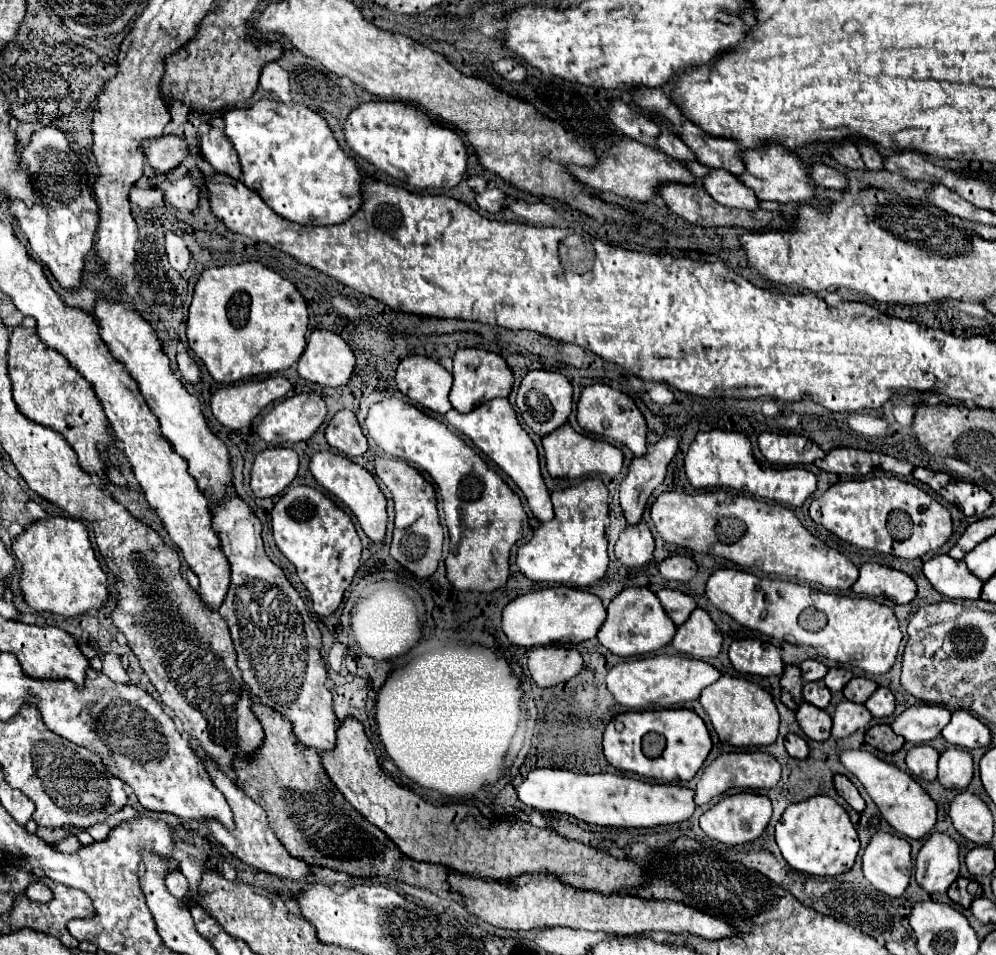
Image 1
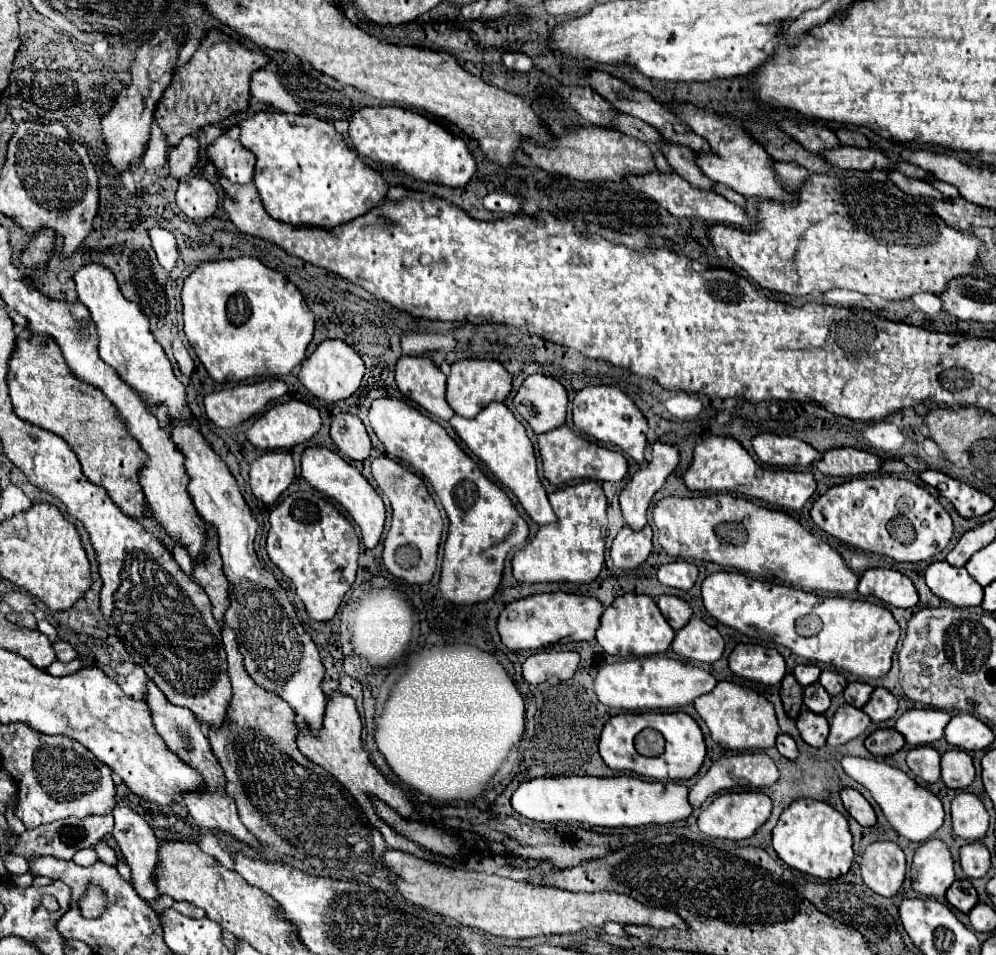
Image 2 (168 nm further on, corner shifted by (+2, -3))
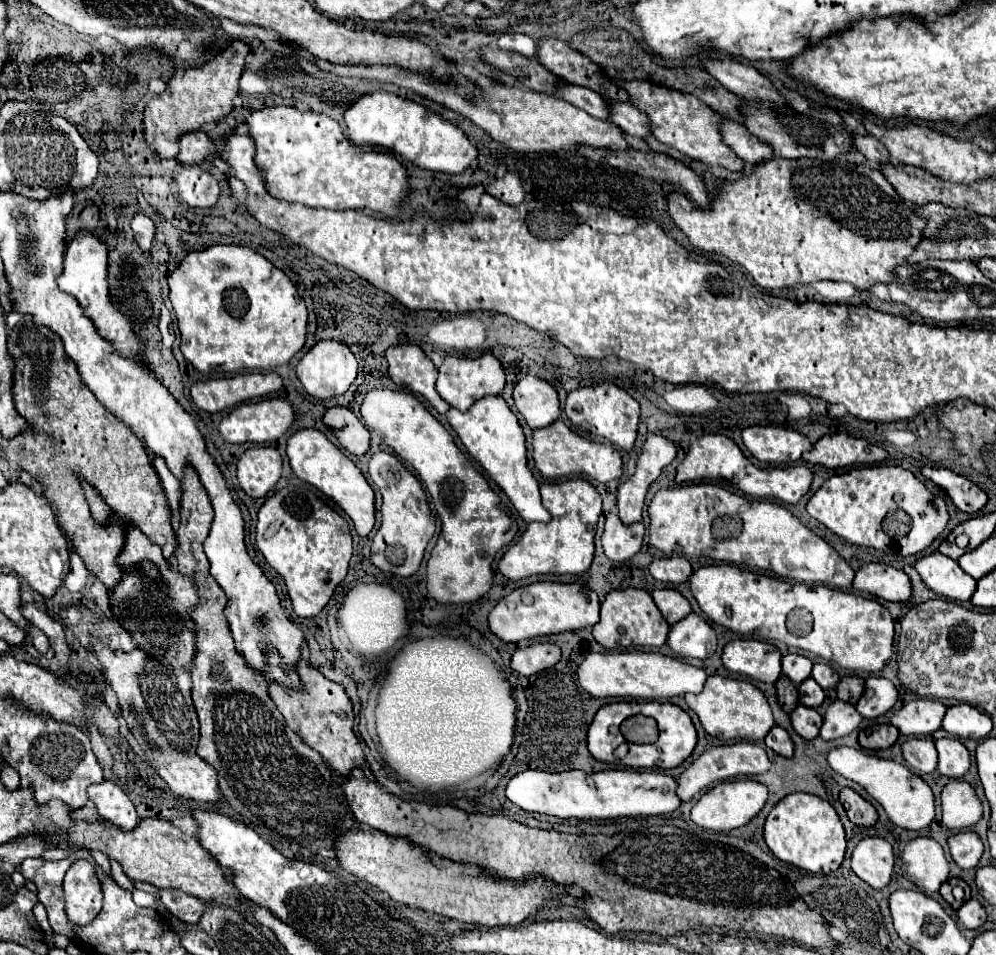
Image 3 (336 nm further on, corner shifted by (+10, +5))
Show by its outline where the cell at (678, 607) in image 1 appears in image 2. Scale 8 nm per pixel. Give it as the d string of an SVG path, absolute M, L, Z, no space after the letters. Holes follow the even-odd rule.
M662 595L658 599L658 607L660 607L662 615L666 617L666 621L670 623L670 627L674 631L682 629L690 621L690 617L692 617L692 607L684 599L680 599L680 597Z

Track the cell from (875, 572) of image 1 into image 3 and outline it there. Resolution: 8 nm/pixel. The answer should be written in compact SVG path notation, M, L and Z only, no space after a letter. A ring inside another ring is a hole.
M866 563L856 571L854 589L878 595L886 601L908 601L912 595L912 583L908 575L884 563Z

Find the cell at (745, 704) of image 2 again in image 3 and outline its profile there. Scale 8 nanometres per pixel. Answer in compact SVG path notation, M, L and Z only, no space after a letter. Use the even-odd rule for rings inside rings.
M712 675L708 677L702 693L686 695L686 703L700 717L700 723L706 729L706 733L724 741L732 741L732 739L758 741L758 739L764 739L774 725L772 711L764 693L752 683L742 681L742 679L728 679L728 677Z

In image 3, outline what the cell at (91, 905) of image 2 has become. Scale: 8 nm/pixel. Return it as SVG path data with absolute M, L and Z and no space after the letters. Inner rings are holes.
M76 861L64 877L66 915L72 923L86 925L102 909L102 889L94 867L88 861Z

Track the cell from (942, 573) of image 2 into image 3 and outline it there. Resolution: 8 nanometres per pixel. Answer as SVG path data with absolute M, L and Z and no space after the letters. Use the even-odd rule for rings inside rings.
M938 551L922 557L916 563L916 571L920 573L922 581L942 597L968 601L976 591L976 581L964 573L954 559L944 557Z

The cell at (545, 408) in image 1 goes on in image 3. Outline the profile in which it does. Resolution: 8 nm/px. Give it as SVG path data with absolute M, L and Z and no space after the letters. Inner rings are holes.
M526 375L514 387L514 405L532 429L550 425L560 417L560 401L556 389L534 375Z

